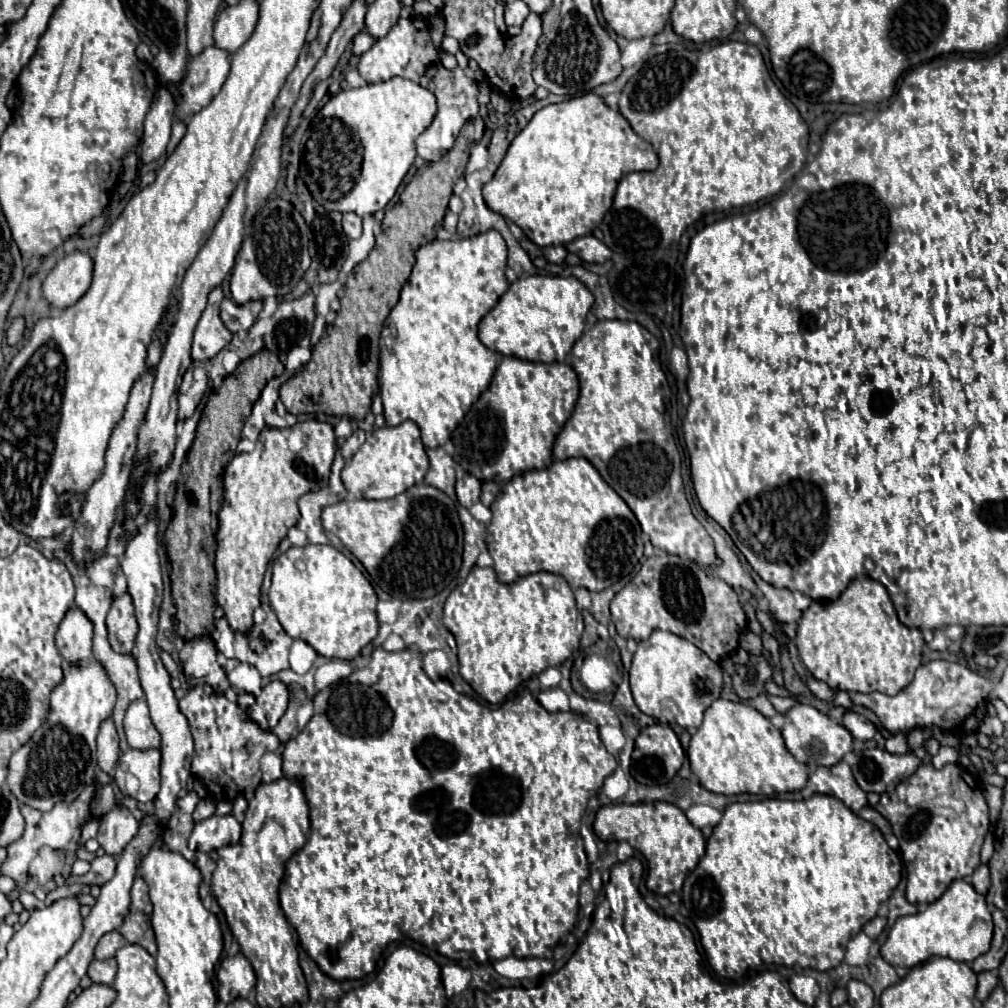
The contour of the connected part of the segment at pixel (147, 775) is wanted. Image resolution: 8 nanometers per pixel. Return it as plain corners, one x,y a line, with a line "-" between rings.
130,750
120,756
114,782
126,794
126,774
138,780
138,792
132,794
142,804
150,804
160,790
160,750

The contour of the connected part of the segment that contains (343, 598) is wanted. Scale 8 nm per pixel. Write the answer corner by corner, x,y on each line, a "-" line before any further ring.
328,544
292,546
276,558
268,598
286,634
308,642
324,658
352,660
378,634
374,588
352,560

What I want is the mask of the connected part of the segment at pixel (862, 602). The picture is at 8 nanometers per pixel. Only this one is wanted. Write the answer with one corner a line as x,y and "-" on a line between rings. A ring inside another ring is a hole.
862,576
852,580
838,600
810,604
810,608
800,618
796,630
796,646
808,672
814,678
826,682
832,690
866,692
866,694
884,692
894,696
912,682
916,668
922,664
922,648
925,642
923,636
919,637
919,631
917,628
906,628
904,624
900,624
892,600
880,582

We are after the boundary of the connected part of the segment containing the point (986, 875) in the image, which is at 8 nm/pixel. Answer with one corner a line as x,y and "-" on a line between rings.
980,864
976,868
976,872
972,874
972,886
978,890
978,894
986,896
986,890
990,888
990,872
988,872
988,866

